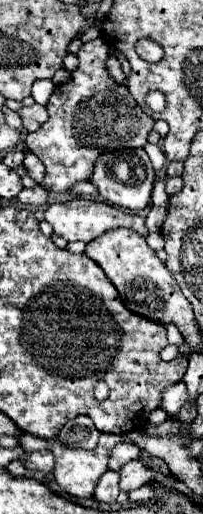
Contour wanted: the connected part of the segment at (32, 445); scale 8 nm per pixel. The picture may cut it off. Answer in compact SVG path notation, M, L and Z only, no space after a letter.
M25 433L21 439L21 447L25 447L25 449L49 449L55 455L55 469L53 469L55 483L71 497L91 497L91 491L95 491L95 483L99 481L99 475L103 475L103 471L107 471L111 449L121 441L121 435L101 433L97 449L83 451L83 449L63 447L57 437L55 439L39 439L39 437Z

